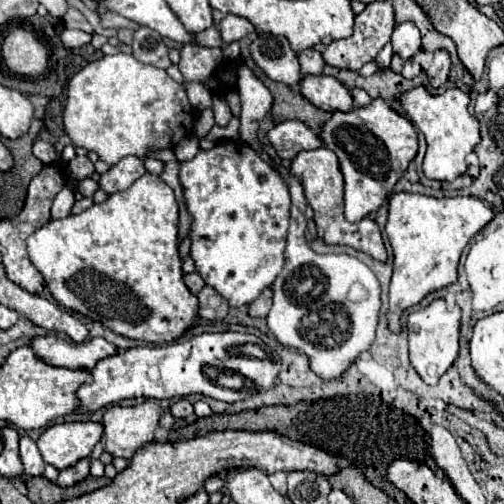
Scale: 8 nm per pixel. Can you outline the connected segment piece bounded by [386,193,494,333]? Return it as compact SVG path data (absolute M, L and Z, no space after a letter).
M394 193L388 199L388 221L386 221L386 235L394 251L394 273L390 281L388 293L388 329L392 333L400 333L400 315L404 309L420 303L428 293L438 291L446 285L456 283L456 267L460 261L460 253L468 245L468 241L494 217L490 205L482 199L474 197L452 197L452 199L436 199L416 193Z

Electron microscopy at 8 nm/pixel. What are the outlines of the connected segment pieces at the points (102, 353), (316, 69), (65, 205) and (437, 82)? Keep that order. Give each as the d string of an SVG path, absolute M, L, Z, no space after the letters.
M34 337L30 347L38 355L38 359L46 361L52 367L66 367L66 369L92 369L100 359L110 357L116 353L116 347L102 337L88 339L84 343L74 343L58 337Z
M306 49L298 55L300 59L300 69L302 69L302 75L320 75L322 69L324 69L324 57L322 53L318 53L316 49Z
M70 183L56 195L54 203L52 203L52 219L64 219L70 215L70 209L74 205L74 193Z
M436 51L434 53L434 61L430 65L430 69L426 71L428 81L432 87L440 87L446 83L448 79L448 71L450 71L450 57L446 51Z

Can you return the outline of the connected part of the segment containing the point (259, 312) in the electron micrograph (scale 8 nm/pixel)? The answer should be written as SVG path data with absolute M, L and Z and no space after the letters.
M266 289L260 293L260 297L254 303L250 303L248 313L250 317L266 317L270 307L272 307L272 289Z

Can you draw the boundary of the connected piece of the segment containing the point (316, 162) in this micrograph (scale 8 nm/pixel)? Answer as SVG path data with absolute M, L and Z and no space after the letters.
M320 147L314 151L300 151L292 165L290 165L290 173L294 177L298 177L304 185L304 193L306 199L310 203L310 207L314 209L314 223L318 229L318 237L330 245L350 245L358 251L364 251L368 255L372 255L378 261L386 261L386 247L380 235L378 225L368 217L362 219L360 223L348 223L344 219L344 199L342 199L342 173L338 167L338 157L334 155L334 151Z

